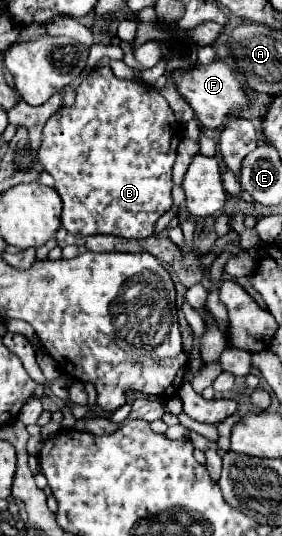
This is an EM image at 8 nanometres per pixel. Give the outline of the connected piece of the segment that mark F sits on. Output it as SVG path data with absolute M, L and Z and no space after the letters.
M221 59L201 65L201 67L191 67L187 71L175 71L173 79L177 83L177 91L189 101L191 109L195 111L195 117L203 123L205 129L217 129L227 117L241 115L241 111L249 105L247 89L239 79L235 77L235 71Z

